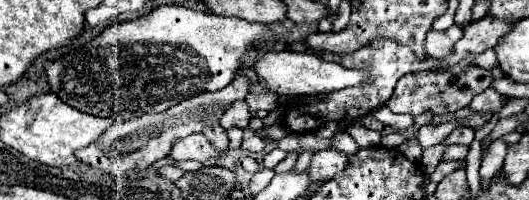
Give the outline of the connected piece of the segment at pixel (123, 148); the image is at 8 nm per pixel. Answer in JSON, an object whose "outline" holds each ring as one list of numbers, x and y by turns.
{"outline":[[239,74,223,90,197,94,191,100,183,100,177,106,173,106,173,108,169,108,169,110,165,110,161,114,145,114,145,116,133,118,133,120,127,120,127,122,115,122,107,130,107,134,103,134,99,138,99,142,81,148,75,154,77,154,77,158,81,162,91,164,93,168,99,168,103,172,109,172,115,178,123,176,131,168,147,168,147,166,155,164,157,160,169,156,175,138,185,138,187,134,203,132,203,128,215,128,215,126,219,126,219,120,221,120,223,112,235,100,245,100,245,96,249,94,249,88,251,88,251,84,249,84,247,76]]}

